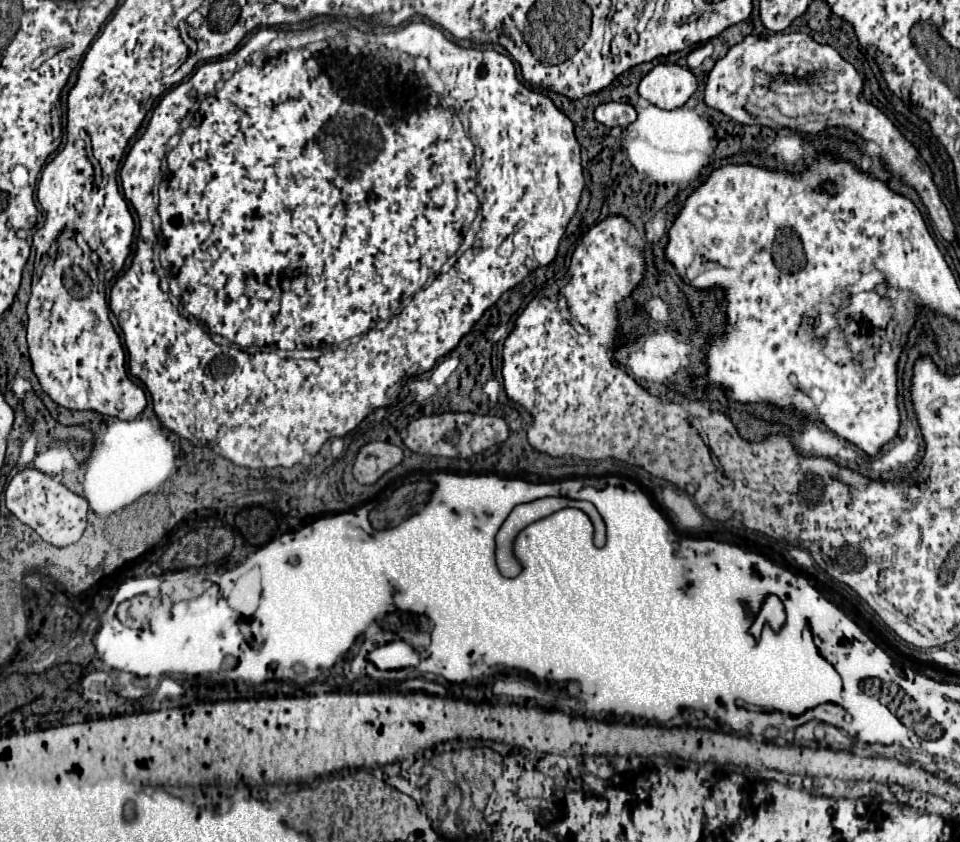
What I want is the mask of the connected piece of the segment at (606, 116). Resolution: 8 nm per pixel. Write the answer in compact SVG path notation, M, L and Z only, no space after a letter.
M629 103L600 106L600 108L596 108L594 118L608 128L624 128L624 126L628 126L628 124L632 124L636 120L636 110Z

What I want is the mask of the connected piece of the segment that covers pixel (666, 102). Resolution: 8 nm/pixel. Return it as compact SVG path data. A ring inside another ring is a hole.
M658 64L654 66L638 86L638 92L642 98L646 98L650 104L674 110L686 104L686 100L696 90L696 78L692 70L682 68L678 64Z

